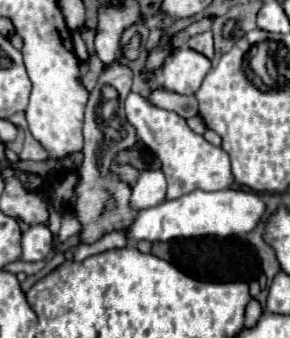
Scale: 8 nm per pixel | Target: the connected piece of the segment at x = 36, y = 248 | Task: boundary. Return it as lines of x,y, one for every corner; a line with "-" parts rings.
38,223
28,227
22,235
22,261
40,261
46,259
52,247
52,233
48,225

